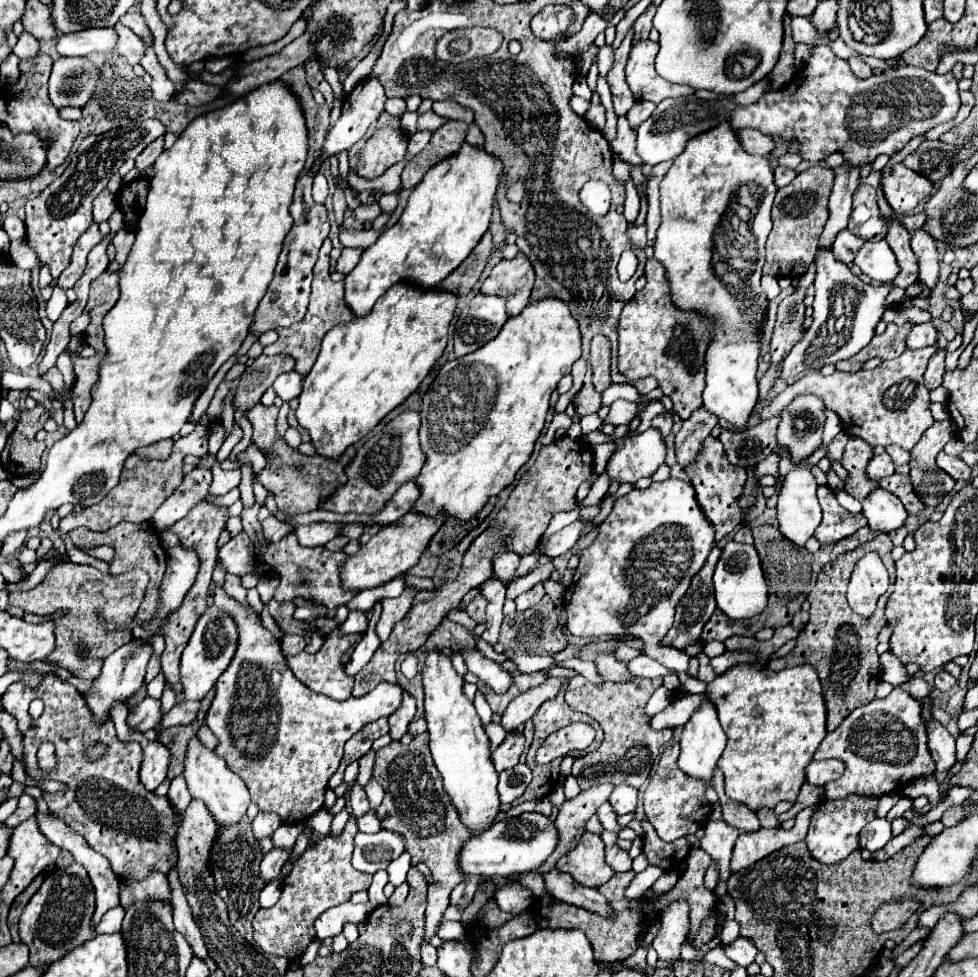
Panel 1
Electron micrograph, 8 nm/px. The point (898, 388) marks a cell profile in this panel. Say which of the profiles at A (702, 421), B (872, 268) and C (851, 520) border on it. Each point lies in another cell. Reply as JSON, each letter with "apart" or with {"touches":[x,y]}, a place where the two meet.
{"A":"apart","B":"apart","C":"apart"}

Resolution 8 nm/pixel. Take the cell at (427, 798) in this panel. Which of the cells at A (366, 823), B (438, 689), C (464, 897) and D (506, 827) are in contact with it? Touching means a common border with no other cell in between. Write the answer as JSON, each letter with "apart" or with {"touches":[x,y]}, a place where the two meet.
{"A":{"touches":[379,819]},"B":{"touches":[444,788]},"C":{"touches":[453,889]},"D":{"touches":[459,855]}}

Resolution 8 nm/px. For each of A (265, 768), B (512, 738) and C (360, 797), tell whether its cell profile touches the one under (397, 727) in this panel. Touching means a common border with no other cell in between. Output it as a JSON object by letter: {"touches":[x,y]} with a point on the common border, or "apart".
{"A":{"touches":[398,706]},"B":"apart","C":"apart"}

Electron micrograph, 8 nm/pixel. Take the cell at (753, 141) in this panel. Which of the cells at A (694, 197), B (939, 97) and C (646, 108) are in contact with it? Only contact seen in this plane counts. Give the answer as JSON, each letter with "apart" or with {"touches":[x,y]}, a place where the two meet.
{"A":{"touches":[745,149]},"B":{"touches":[763,133]},"C":"apart"}

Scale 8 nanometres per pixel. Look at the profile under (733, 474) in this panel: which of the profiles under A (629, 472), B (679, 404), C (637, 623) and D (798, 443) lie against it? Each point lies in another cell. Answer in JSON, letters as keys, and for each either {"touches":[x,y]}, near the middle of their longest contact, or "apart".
{"A":"apart","B":"apart","C":{"touches":[702,510]},"D":"apart"}

